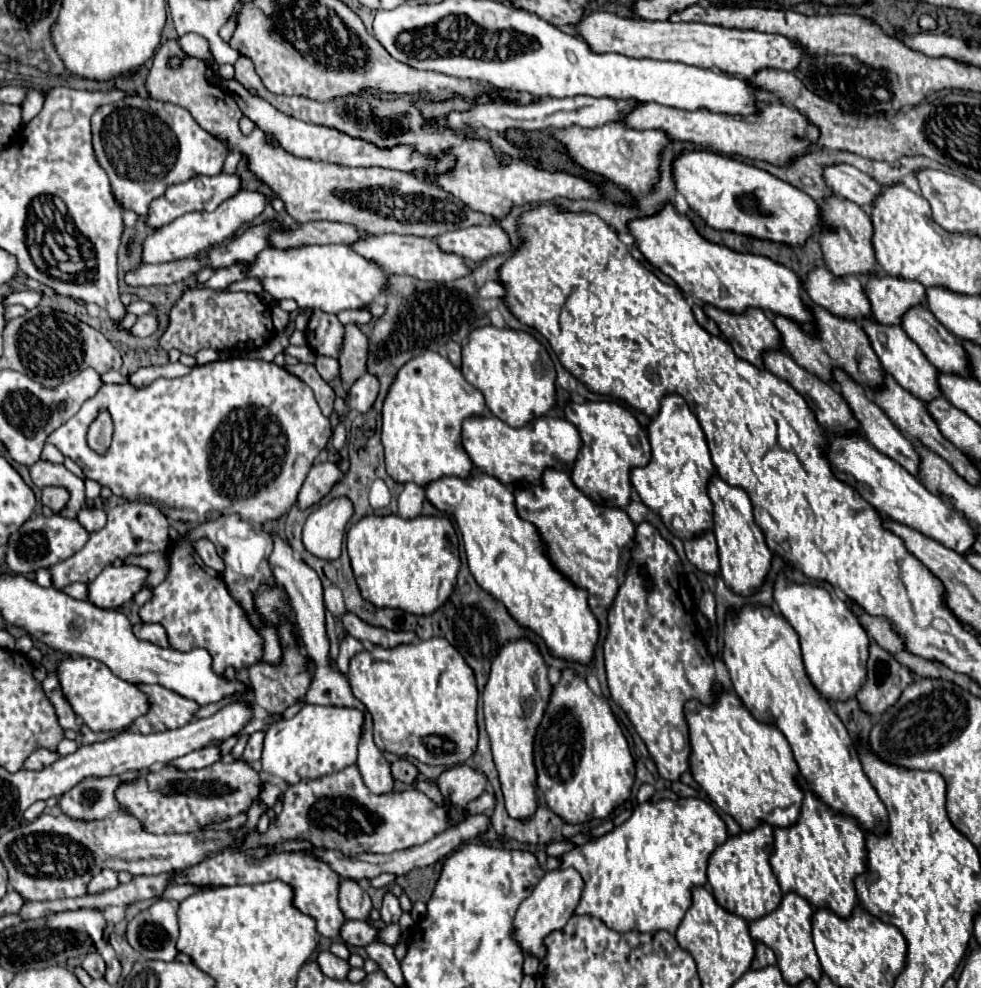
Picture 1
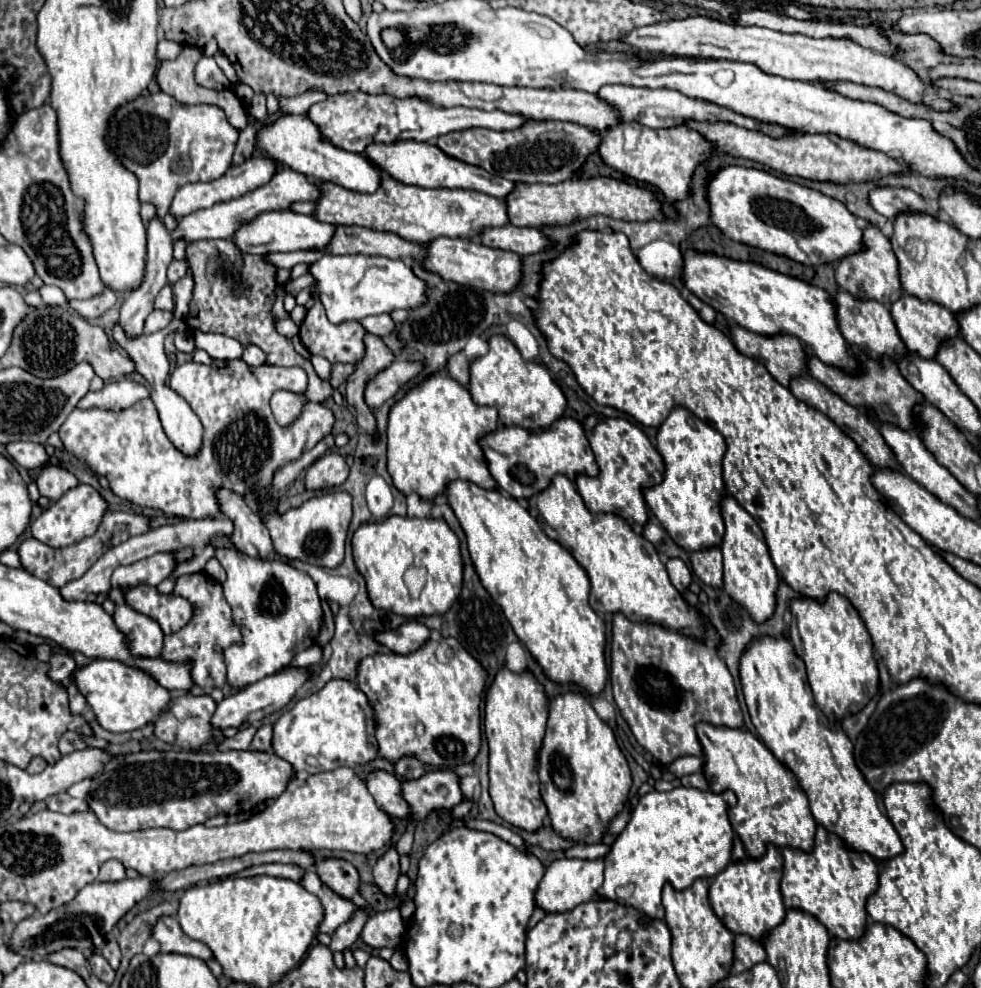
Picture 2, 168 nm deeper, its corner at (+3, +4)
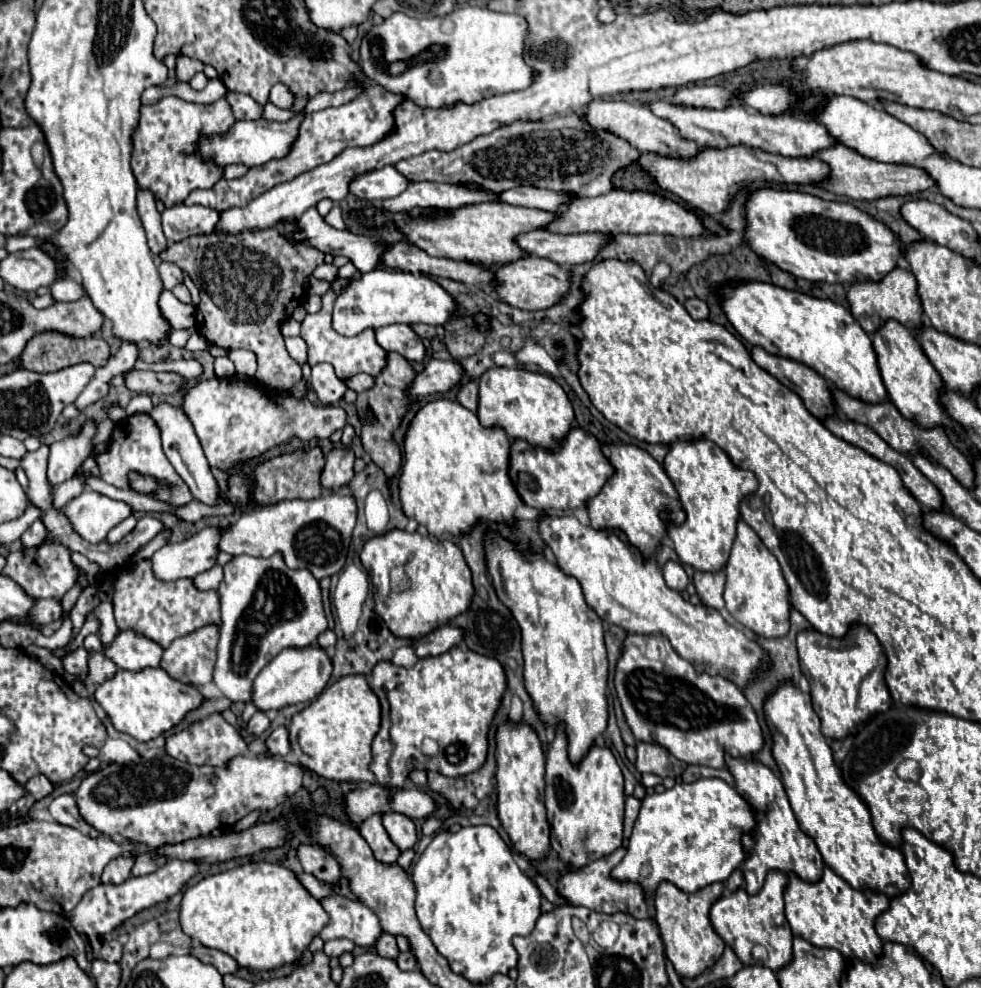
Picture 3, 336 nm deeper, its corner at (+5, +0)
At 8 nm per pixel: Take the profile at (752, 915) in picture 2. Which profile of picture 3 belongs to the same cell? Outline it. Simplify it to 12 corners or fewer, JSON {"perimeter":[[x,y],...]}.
{"perimeter":[[771,871],[757,895],[745,889],[711,907],[717,935],[751,965],[763,945],[765,967],[793,959],[783,911],[785,879]]}

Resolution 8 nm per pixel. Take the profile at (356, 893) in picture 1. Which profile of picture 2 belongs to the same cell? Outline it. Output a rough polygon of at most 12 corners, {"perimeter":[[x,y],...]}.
{"perimeter":[[319,859],[321,881],[353,899],[361,879],[345,859]]}

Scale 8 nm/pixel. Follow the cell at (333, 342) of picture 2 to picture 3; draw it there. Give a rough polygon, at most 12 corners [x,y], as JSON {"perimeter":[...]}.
{"perimeter":[[335,293],[307,315],[301,337],[309,365],[329,363],[345,381],[377,377],[387,351],[375,331],[337,335],[331,325]]}

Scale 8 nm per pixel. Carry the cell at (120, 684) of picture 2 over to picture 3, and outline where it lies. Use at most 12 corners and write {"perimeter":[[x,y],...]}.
{"perimeter":[[161,667],[119,669],[95,699],[151,741],[205,701]]}

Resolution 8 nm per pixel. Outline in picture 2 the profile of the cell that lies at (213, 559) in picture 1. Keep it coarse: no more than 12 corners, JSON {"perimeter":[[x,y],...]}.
{"perimeter":[[217,549],[243,643],[225,651],[241,689],[313,645],[315,583],[293,565]]}

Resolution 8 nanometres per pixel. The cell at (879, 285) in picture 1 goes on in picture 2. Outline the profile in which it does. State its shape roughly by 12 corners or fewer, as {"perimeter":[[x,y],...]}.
{"perimeter":[[901,295],[889,311],[905,347],[935,357],[959,335],[953,313]]}

